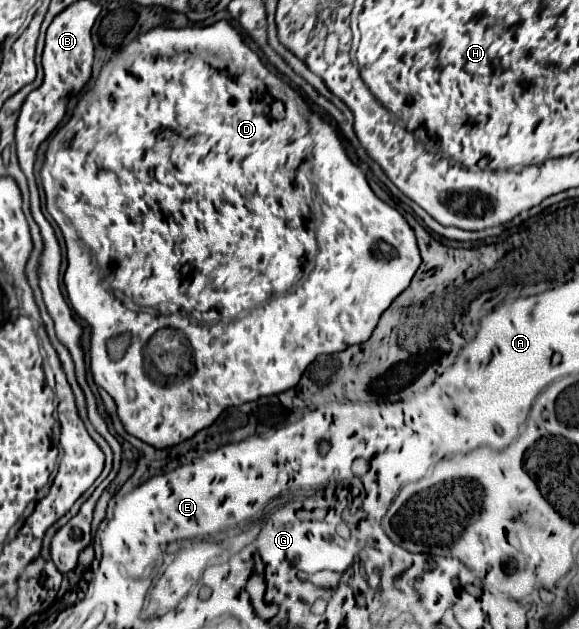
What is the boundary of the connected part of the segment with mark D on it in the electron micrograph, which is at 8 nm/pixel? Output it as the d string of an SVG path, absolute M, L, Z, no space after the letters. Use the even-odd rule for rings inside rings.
M218 21L218 23L216 23L216 25L210 25L210 27L192 27L192 26L190 26L190 27L186 27L186 28L180 28L180 29L176 29L176 28L169 28L169 27L158 27L158 28L155 28L155 29L154 29L154 31L149 31L149 32L146 32L146 35L140 35L140 37L138 37L138 39L136 39L136 41L132 41L132 43L130 43L130 45L128 45L128 47L122 47L122 49L119 49L119 50L117 50L117 51L116 51L116 52L115 52L115 54L114 54L114 55L113 55L113 57L112 57L112 58L111 58L111 59L110 59L110 60L109 60L109 61L108 61L108 63L106 63L106 65L104 65L104 67L102 67L102 71L100 71L100 75L98 75L98 79L96 79L96 83L94 83L94 87L92 87L92 89L90 89L90 91L88 91L88 93L86 93L86 95L83 95L83 96L82 96L82 97L81 97L81 98L80 98L80 99L79 99L79 101L78 101L78 103L77 103L77 105L76 105L76 108L75 108L75 110L74 110L74 113L73 113L73 115L72 115L72 117L71 117L71 119L70 119L70 120L69 120L69 122L68 122L68 123L67 123L67 124L66 124L66 125L65 125L65 126L64 126L64 129L60 129L60 133L58 133L58 135L56 135L56 137L54 137L54 139L52 139L52 141L50 141L50 147L48 147L48 151L46 151L46 159L50 159L50 157L52 157L52 167L50 167L50 175L52 175L52 177L54 177L54 191L56 191L56 197L58 197L58 207L60 207L60 211L62 211L62 213L64 213L64 217L66 217L66 219L68 219L68 205L66 205L66 203L68 203L68 195L76 195L76 199L74 199L74 213L70 213L70 219L68 219L68 221L70 221L70 223L72 223L72 227L74 227L74 229L76 229L76 233L78 233L78 241L66 241L66 247L68 247L68 253L66 253L66 257L68 257L68 269L66 269L66 273L64 273L64 285L66 285L66 291L68 291L68 299L70 299L70 303L72 303L72 307L74 307L74 311L76 311L76 313L78 313L78 315L80 315L80 317L82 317L82 319L86 319L86 321L88 321L88 323L90 323L90 327L92 327L92 343L90 343L90 369L92 369L92 375L94 375L94 381L96 381L96 385L100 385L100 387L104 387L104 389L106 389L106 391L108 391L108 393L110 393L110 395L112 395L112 397L114 397L114 401L116 401L116 405L118 405L118 417L120 417L120 421L122 421L122 423L124 423L124 427L126 427L126 431L128 431L128 433L130 433L130 435L134 435L134 437L138 437L138 439L142 439L142 441L144 441L144 443L150 443L150 445L154 445L154 447L158 447L158 449L162 449L162 447L168 447L168 445L176 445L176 443L180 443L180 441L184 441L184 439L190 439L190 437L192 437L192 435L194 435L194 433L198 433L198 431L200 431L200 429L206 429L206 427L210 427L210 425L212 425L212 423L214 423L214 419L216 419L216 417L218 417L218 415L220 415L220 413L222 413L222 411L224 411L224 409L226 409L226 407L236 407L236 405L242 405L242 403L246 403L246 401L254 401L254 399L258 399L258 397L264 397L264 395L278 395L278 393L282 393L282 391L286 391L286 389L290 389L290 387L294 387L294 385L296 385L296 383L298 383L298 381L300 381L300 375L302 375L302 371L304 371L304 369L306 369L306 367L308 367L308 365L310 365L310 363L312 363L312 361L314 361L314 359L316 359L316 357L318 357L318 355L330 355L330 353L336 353L336 351L344 351L344 349L346 349L346 347L348 347L348 345L356 345L356 343L364 343L364 341L366 341L366 339L368 339L368 337L370 337L370 333L372 333L372 329L374 329L374 327L376 327L376 323L378 323L378 317L380 317L380 315L382 315L382 311L384 311L384 309L386 309L386 307L388 307L388 305L390 305L390 303L392 303L392 299L394 299L394 297L396 297L396 295L400 295L400 291L404 291L404 289L406 289L406 287L408 287L408 285L410 285L410 279L412 279L412 277L414 277L414 273L416 273L416 269L418 269L418 265L420 265L420 261L422 261L422 259L420 259L420 253L418 253L418 247L416 247L416 237L414 237L414 231L412 231L412 229L410 229L410 225L408 225L408 223L406 223L406 219L404 219L404 217L402 217L402 215L400 215L400 213L398 213L398 211L396 211L396 209L392 209L392 207L390 207L390 205L388 205L388 203L384 203L384 201L380 201L380 199L378 199L378 197L376 197L376 195L374 195L374 193L372 193L372 189L370 189L370 185L368 185L368 181L366 181L366 175L364 175L364 173L362 173L362 171L360 171L360 169L358 169L358 167L356 167L356 165L354 165L354 163L352 163L352 161L350 161L350 159L348 159L348 155L346 155L346 151L344 151L344 147L342 147L342 143L340 143L340 139L338 139L338 135L336 135L336 131L334 131L334 129L332 129L332 127L330 127L330 125L328 125L328 123L329 123L329 124L330 124L330 122L329 122L329 121L328 121L328 120L327 120L327 119L324 119L324 118L323 118L323 117L321 117L321 115L319 115L319 114L315 114L315 113L312 113L312 111L310 111L310 109L308 109L308 105L306 105L306 101L304 101L304 99L302 99L302 101L300 101L300 97L298 97L298 99L296 99L296 95L294 95L294 89L292 89L292 87L290 87L290 85L286 85L286 83L282 83L282 81L280 81L280 79L278 79L278 77L276 77L276 75L272 75L272 73L270 73L270 71L268 71L268 79L260 79L260 77L258 77L258 75L262 75L262 73L260 73L260 71L268 71L268 69L266 69L266 67L264 67L264 63L262 63L262 61L260 61L260 57L258 57L258 55L256 55L256 53L254 53L254 51L252 51L252 49L250 49L250 47L248 47L248 45L246 45L246 43L244 43L244 41L242 41L242 37L240 37L240 33L238 33L238 31L236 31L236 29L232 29L232 27L230 27L230 25L228 25L228 23L226 23L226 21ZM172 51L200 51L200 55L196 55L196 57L194 57L194 55L188 55L188 53L172 53ZM308 155L312 155L312 160L310 160L310 161L309 161L309 159L311 159L311 158L307 158L307 162L306 162L306 163L307 163L307 164L311 164L311 162L312 162L312 169L311 169L311 171L312 171L312 183L314 183L314 192L315 192L315 196L316 196L316 195L318 195L318 197L317 197L317 196L316 196L316 197L315 197L315 198L314 198L314 199L312 199L312 200L306 200L306 203L307 203L307 205L308 205L308 206L309 206L309 208L310 208L310 209L308 209L308 207L306 207L306 203L304 203L304 199L302 199L302 193L300 193L300 191L298 191L298 187L296 187L296 169L298 169L298 165L300 165L300 163L302 163L302 159L304 159L304 157L308 157ZM78 169L94 169L94 173L90 173L90 179L74 179L74 177L78 177L78 175L72 175L72 173L70 173L70 171L78 171ZM98 187L104 187L104 197L102 197L102 195L98 195L98 191L96 191L96 189L98 189ZM310 211L311 211L311 214L312 214L312 216L313 216L313 218L314 218L314 220L315 220L315 223L316 223L316 225L317 225L317 227L316 227L316 229L314 229L314 231L310 231L310 227L306 227L306 223L308 223L308 217L310 217ZM308 261L314 261L314 267L312 267L312 269L310 269L310 273L308 273L308 277L304 277L304 279L302 279L302 281L300 281L300 283L298 283L298 285L296 285L296 287L294 287L294 281L298 281L298 277L300 277L300 271L302 271L302 265L304 265L304 263L308 263ZM112 289L118 289L118 291L122 291L122 293L126 293L126 295L128 295L128 297L132 297L132 299L136 299L136 303L138 303L138 305L140 305L140 307L152 307L152 309L146 309L146 311L144 311L144 313L140 313L140 311L130 311L130 309L128 309L128 307L126 307L126 305L124 305L124 303L122 303L122 301L120 301L120 299L118 299L118 297L116 297L116 295L114 295L114 291L112 291ZM182 313L184 313L184 315L186 315L186 317L188 317L188 319L190 319L190 323L192 323L192 321L196 321L196 323L194 323L194 325L188 325L188 327L184 327L184 325L186 325L186 323L188 323L188 321L182 321L182 325L180 325L180 323L178 323L178 321L180 321L180 317L174 317L174 315L182 315ZM162 327L176 327L176 329L182 329L182 331L184 331L184 335L186 335L186 339L188 339L188 343L190 343L190 347L192 347L192 351L194 351L194 371L192 371L192 373L190 373L190 375L188 375L188 377L186 377L186 379L184 379L184 381L180 381L180 383L172 383L172 385L156 385L156 383L152 383L152 379L148 379L148 375L146 375L146 373L144 373L144 365L142 365L142 345L144 345L144 343L146 343L146 341L148 341L148 339L150 339L150 335L152 335L152 333L154 333L154 329L162 329Z

